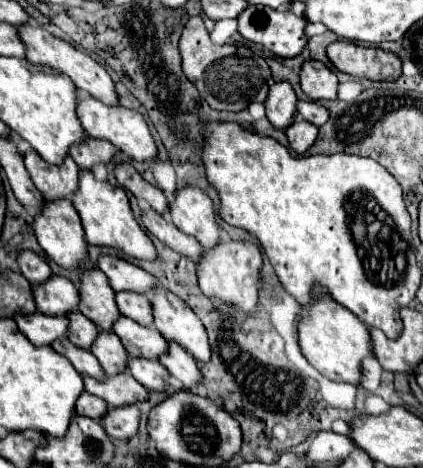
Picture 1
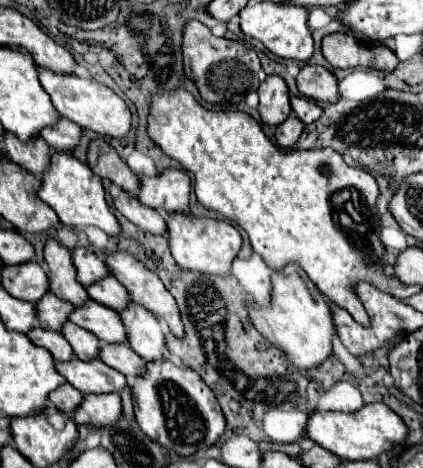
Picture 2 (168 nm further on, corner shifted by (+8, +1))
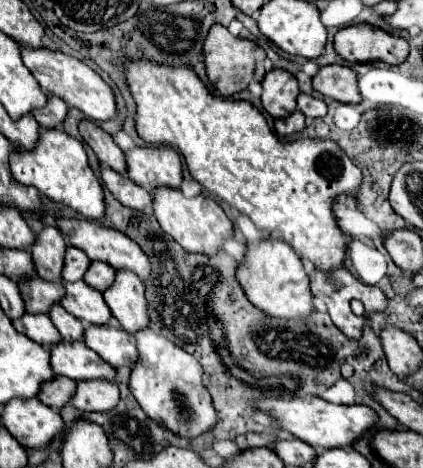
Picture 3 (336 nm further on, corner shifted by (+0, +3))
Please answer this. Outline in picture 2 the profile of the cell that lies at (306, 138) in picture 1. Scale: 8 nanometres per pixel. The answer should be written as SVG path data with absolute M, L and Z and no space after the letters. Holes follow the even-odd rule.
M290 116L286 122L282 122L280 126L276 126L274 138L276 138L278 146L290 148L290 146L294 146L294 142L300 138L302 130L304 130L304 124L302 124L296 116Z

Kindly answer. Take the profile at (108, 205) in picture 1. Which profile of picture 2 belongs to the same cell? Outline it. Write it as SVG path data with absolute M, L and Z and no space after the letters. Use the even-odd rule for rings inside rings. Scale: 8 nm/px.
M52 152L50 166L40 174L42 186L38 188L40 200L44 200L66 226L96 226L108 236L120 234L120 224L104 198L102 180L90 170L88 164L80 162L68 152Z

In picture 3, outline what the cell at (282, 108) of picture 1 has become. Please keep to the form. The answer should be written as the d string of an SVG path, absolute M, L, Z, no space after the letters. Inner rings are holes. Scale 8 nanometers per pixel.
M270 70L270 72L266 72L266 76L264 76L264 80L262 80L262 88L264 88L264 92L262 92L262 106L264 106L264 110L270 114L270 116L274 116L274 118L284 118L284 116L288 116L288 114L292 114L294 110L296 110L296 98L298 98L298 94L300 94L300 90L298 90L298 82L296 82L296 78L290 74L290 72L286 72L286 70Z

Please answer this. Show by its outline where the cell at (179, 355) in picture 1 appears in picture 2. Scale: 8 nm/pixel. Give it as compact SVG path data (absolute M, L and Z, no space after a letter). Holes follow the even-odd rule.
M130 300L130 304L118 312L118 316L126 328L128 344L138 356L142 356L146 362L164 358L164 334L152 312Z

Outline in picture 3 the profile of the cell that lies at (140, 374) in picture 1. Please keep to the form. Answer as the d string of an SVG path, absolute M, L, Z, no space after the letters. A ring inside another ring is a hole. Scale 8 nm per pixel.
M86 326L84 344L92 348L96 354L100 354L100 358L114 368L134 366L138 358L134 340L128 334L124 334L124 330L120 328Z

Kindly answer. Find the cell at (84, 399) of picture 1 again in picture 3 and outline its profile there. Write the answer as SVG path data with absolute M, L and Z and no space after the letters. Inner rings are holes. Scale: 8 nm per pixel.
M58 376L54 378L52 382L46 382L40 390L40 396L38 400L48 404L48 406L56 406L56 408L62 408L66 402L72 400L72 394L76 392L76 382L72 378L64 378L64 376Z

